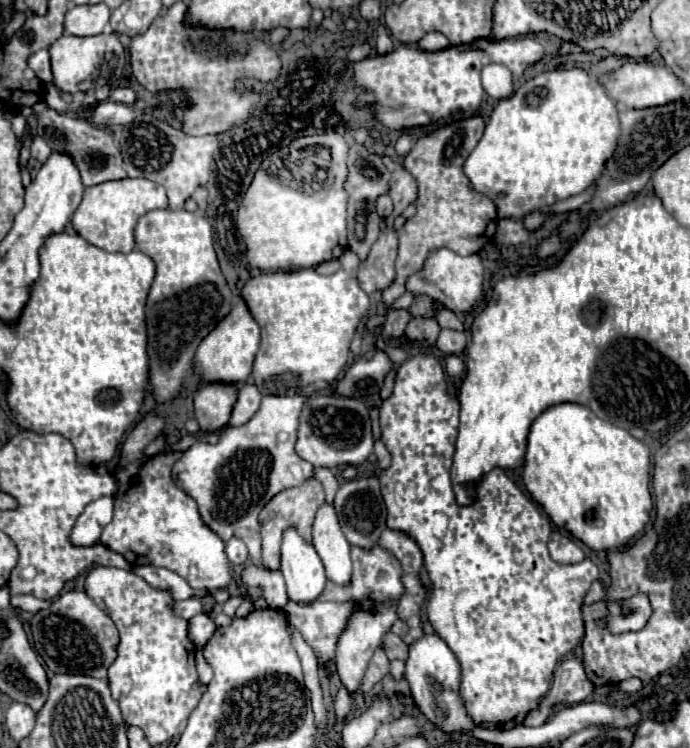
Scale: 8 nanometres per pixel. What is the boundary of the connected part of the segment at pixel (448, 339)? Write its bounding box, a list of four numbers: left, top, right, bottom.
[436,330,466,356]

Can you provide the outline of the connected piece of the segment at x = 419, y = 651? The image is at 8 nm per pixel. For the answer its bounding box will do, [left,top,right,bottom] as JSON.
[404,634,474,732]

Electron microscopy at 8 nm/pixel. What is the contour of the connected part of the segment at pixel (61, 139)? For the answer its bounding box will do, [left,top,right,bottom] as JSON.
[32,100,126,186]

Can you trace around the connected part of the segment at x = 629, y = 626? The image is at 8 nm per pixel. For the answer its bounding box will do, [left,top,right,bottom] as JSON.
[608,594,652,632]

